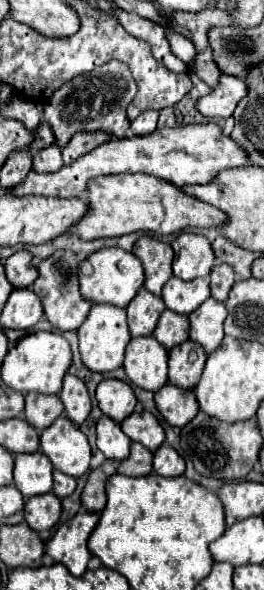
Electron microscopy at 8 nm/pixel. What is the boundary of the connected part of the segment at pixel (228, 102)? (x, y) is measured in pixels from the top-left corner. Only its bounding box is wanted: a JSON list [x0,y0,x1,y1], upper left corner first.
[197,76,247,118]

